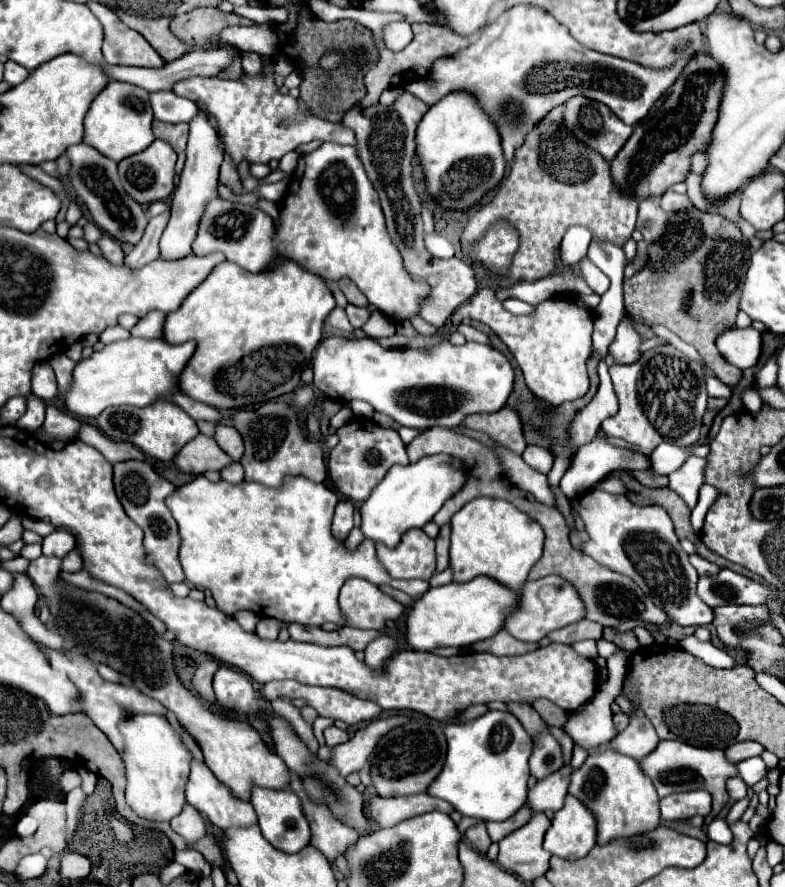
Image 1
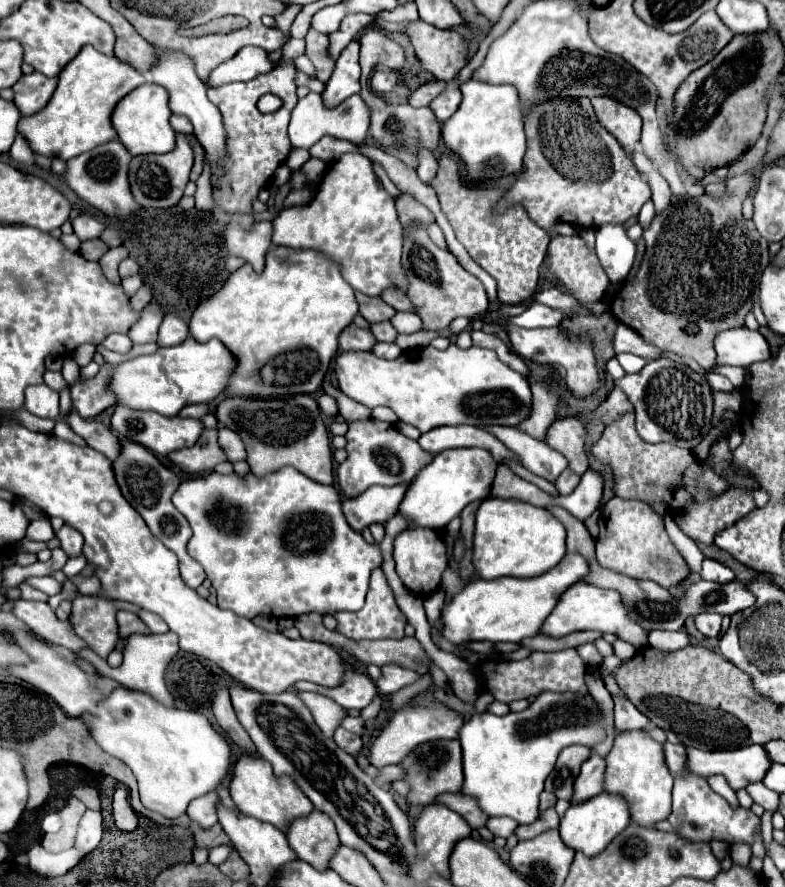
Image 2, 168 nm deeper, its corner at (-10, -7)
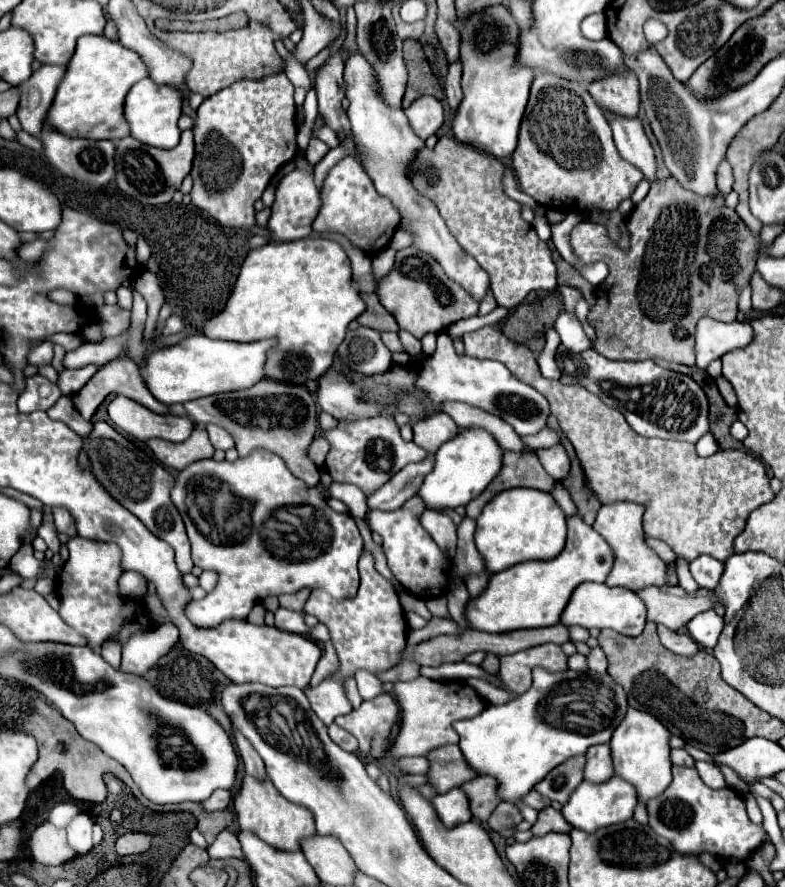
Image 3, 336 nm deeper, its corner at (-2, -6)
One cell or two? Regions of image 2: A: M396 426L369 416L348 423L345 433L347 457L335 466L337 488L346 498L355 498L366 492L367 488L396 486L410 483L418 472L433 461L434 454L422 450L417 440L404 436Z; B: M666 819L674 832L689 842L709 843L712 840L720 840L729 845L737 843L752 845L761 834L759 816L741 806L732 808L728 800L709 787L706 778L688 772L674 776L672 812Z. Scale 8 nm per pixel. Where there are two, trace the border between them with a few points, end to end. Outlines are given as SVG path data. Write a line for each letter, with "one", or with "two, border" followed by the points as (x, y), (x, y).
A: one
B: one

